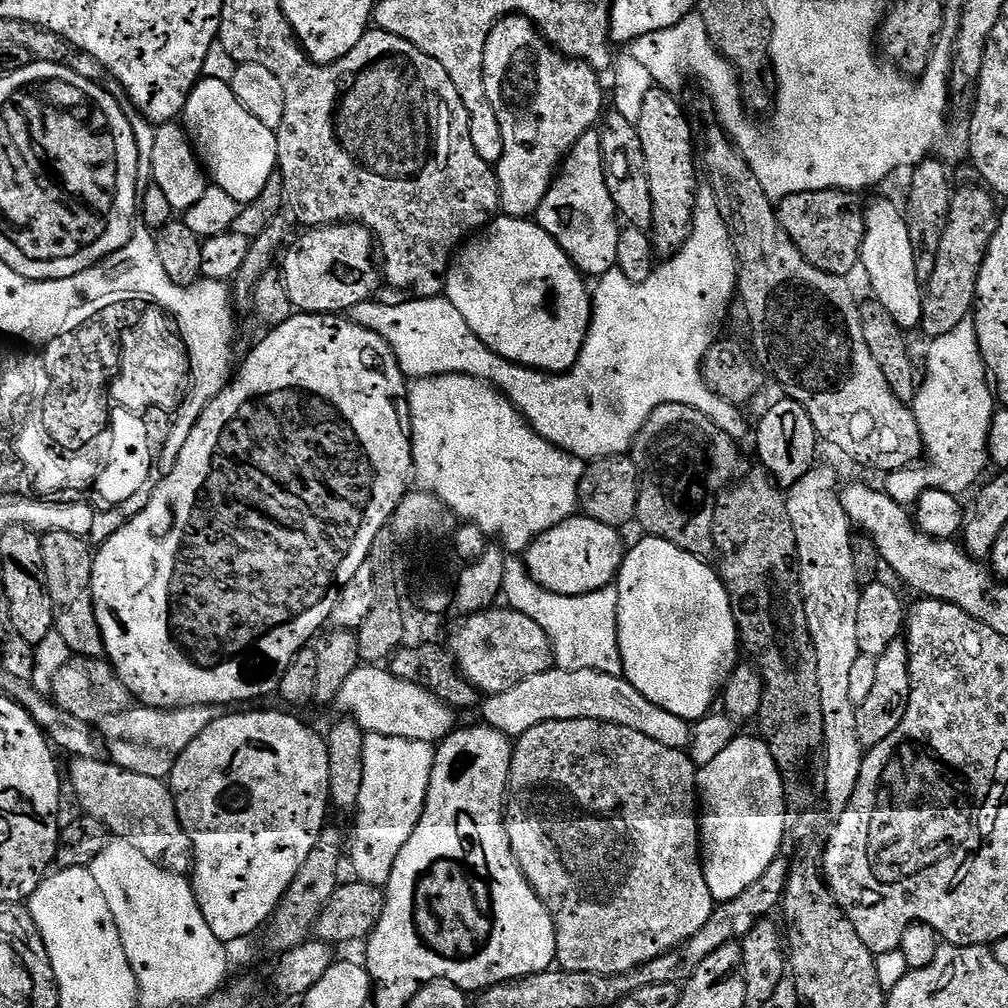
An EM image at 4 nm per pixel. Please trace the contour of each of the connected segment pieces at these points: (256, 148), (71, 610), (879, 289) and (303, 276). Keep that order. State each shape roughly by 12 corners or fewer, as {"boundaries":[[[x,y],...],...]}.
{"boundaries":[[[201,78],[182,113],[211,183],[248,206],[277,175],[276,132]],[[41,535],[54,631],[73,656],[104,656],[92,597],[93,549]],[[864,213],[859,267],[901,330],[919,329],[922,282],[904,213]],[[326,224],[287,245],[297,313],[344,314],[382,272],[364,225]]]}

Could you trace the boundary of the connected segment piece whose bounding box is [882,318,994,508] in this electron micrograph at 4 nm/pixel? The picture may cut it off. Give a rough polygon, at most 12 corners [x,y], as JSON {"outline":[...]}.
{"outline":[[975,319],[931,341],[910,407],[933,470],[889,472],[913,507],[989,467],[994,388]]}

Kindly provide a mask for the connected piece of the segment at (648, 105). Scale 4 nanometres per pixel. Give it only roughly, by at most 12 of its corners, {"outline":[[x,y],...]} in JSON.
{"outline":[[660,87],[635,126],[650,188],[652,250],[692,237],[698,152],[683,106]]}

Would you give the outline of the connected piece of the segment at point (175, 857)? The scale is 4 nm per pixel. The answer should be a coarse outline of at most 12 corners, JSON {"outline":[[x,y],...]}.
{"outline":[[77,756],[79,811],[166,870],[192,843],[163,779]]}

